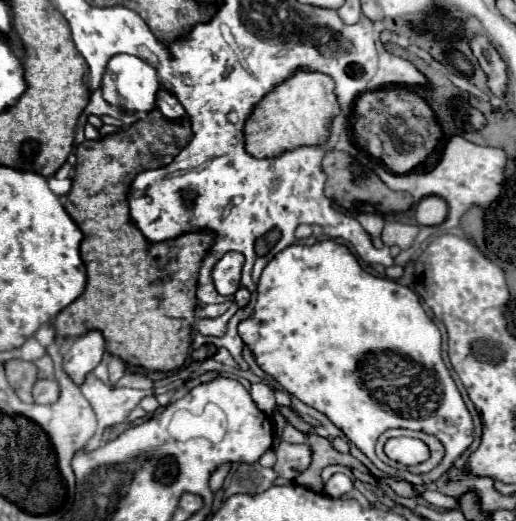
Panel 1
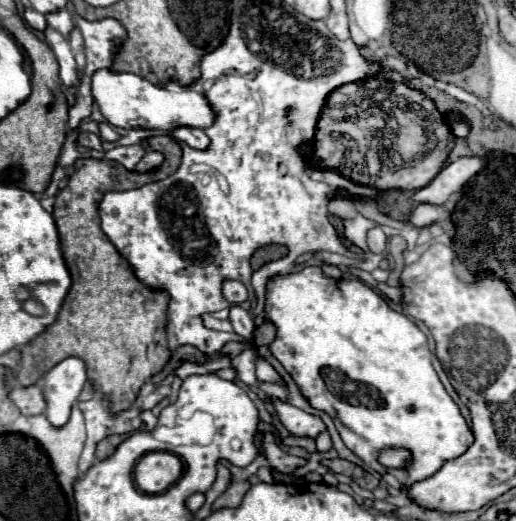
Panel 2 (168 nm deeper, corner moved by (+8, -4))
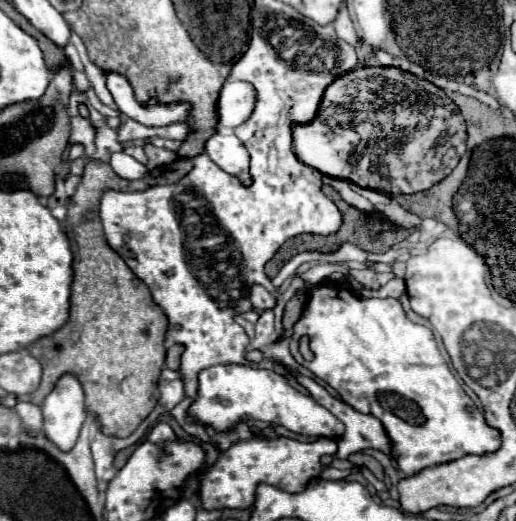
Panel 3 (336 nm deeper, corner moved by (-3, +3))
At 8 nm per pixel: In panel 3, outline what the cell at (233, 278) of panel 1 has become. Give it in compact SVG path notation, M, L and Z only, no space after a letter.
M253 285L249 297L251 297L251 303L253 303L253 307L255 307L257 311L273 309L275 303L277 303L277 297L271 295L271 293L269 293L265 287L261 287L261 285Z

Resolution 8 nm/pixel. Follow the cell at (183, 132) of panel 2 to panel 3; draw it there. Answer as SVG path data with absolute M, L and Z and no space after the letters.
M215 133L207 145L205 153L225 171L233 177L239 177L243 185L251 185L251 173L249 173L249 157L245 145L235 135L221 135Z

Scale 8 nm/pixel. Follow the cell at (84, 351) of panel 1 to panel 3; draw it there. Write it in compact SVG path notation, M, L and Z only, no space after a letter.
M65 375L57 381L55 389L45 397L43 405L43 435L61 451L71 451L85 413L85 393L73 375Z

